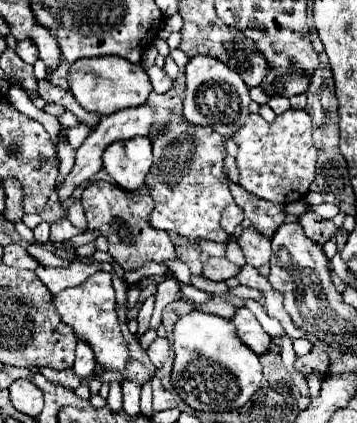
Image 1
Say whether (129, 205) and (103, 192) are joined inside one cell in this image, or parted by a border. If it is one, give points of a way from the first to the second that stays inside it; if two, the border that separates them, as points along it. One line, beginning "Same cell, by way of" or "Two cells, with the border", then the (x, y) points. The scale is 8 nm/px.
Same cell, by way of (119, 196)

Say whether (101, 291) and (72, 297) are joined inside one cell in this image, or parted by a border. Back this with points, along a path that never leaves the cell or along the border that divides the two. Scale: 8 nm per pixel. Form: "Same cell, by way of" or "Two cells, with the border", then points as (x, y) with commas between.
Same cell, by way of (87, 298)

